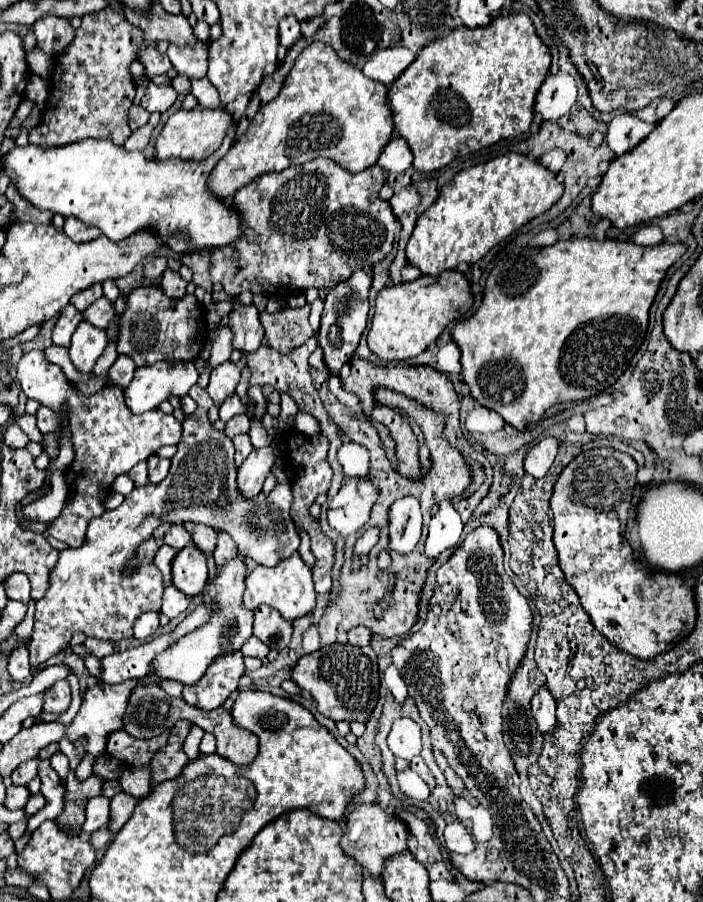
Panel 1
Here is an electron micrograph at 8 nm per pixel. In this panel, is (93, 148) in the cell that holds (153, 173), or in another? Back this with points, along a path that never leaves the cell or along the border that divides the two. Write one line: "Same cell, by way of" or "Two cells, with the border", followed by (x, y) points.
Same cell, by way of (146, 180)

